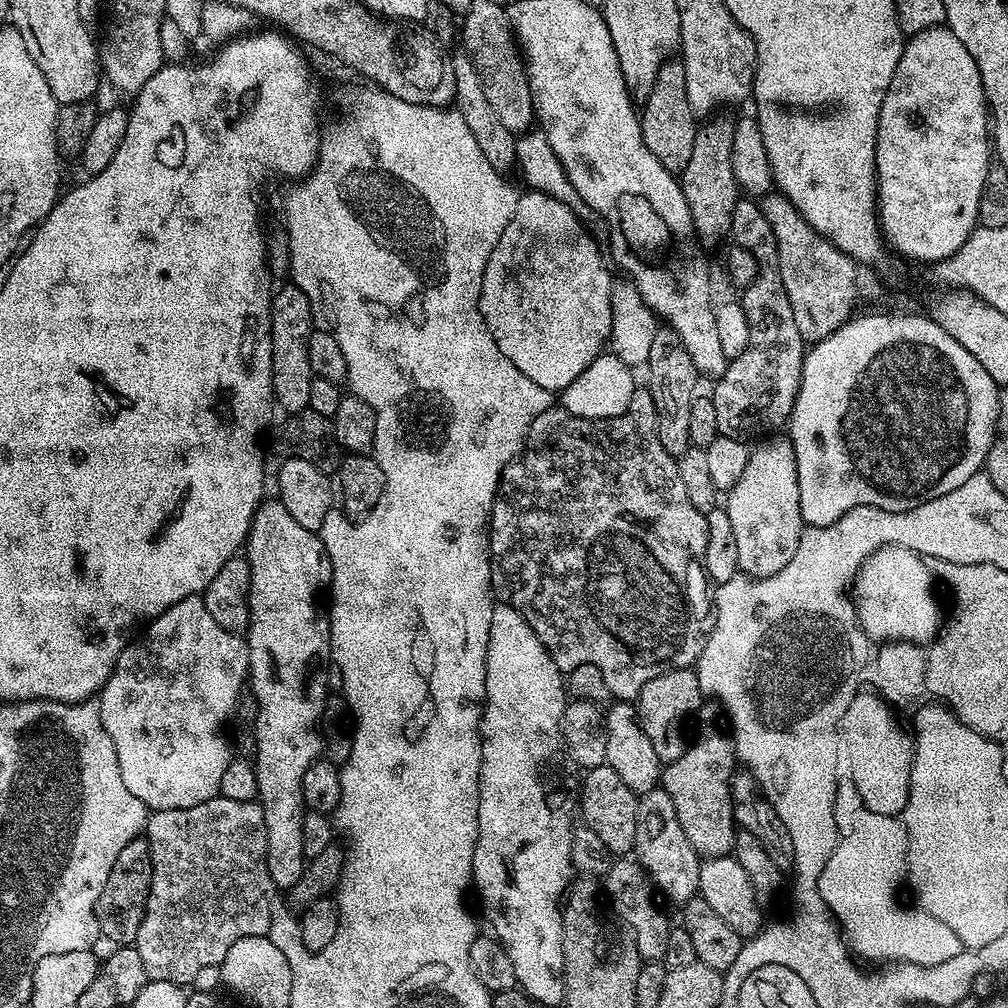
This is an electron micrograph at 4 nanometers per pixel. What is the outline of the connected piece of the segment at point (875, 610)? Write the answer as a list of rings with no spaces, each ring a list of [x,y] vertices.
[[[880,548],[864,561],[860,571],[856,573],[854,603],[860,627],[872,632],[873,636],[896,636],[901,642],[912,645],[924,646],[935,641],[942,628],[942,619],[940,620],[940,608],[936,605],[936,592],[932,589],[932,580],[934,581],[934,573],[928,567],[925,557],[911,552],[909,548]]]

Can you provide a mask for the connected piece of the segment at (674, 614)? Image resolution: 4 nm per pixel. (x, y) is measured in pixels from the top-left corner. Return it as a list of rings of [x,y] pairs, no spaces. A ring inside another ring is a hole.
[[[637,387],[630,398],[630,406],[622,414],[610,418],[578,418],[570,414],[563,406],[547,408],[534,422],[524,439],[524,451],[504,467],[500,476],[500,486],[496,490],[496,499],[492,503],[490,521],[490,555],[492,558],[492,587],[501,601],[517,608],[526,618],[526,622],[538,634],[542,646],[554,658],[561,673],[567,674],[578,666],[598,666],[606,686],[610,686],[613,697],[620,702],[632,702],[639,697],[642,686],[650,678],[669,672],[675,668],[692,668],[700,659],[702,650],[712,631],[714,619],[714,600],[710,595],[710,581],[703,562],[708,537],[708,517],[690,502],[686,495],[686,485],[682,483],[682,474],[677,457],[672,456],[662,446],[656,429],[656,402],[647,387]]]

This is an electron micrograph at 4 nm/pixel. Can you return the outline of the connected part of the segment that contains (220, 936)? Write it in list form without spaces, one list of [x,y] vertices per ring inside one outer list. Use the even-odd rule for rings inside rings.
[[[215,796],[213,800],[198,802],[198,806],[179,808],[178,810],[153,811],[146,825],[147,853],[150,857],[152,880],[149,882],[147,900],[144,903],[144,914],[134,947],[142,954],[142,966],[146,966],[149,980],[165,980],[181,986],[191,985],[194,974],[206,966],[219,966],[226,958],[226,950],[234,946],[242,938],[267,936],[270,930],[270,902],[277,899],[278,889],[272,883],[268,869],[268,839],[266,838],[266,818],[256,800],[250,802],[234,802],[234,798]]]

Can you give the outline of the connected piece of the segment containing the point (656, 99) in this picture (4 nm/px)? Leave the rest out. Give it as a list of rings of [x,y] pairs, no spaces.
[[[669,59],[658,70],[658,78],[654,82],[654,90],[642,102],[639,113],[642,138],[646,142],[646,150],[666,166],[666,170],[679,174],[686,170],[686,162],[690,162],[690,154],[694,154],[694,138],[698,127],[697,113],[692,111],[686,98],[686,70],[679,59]]]

